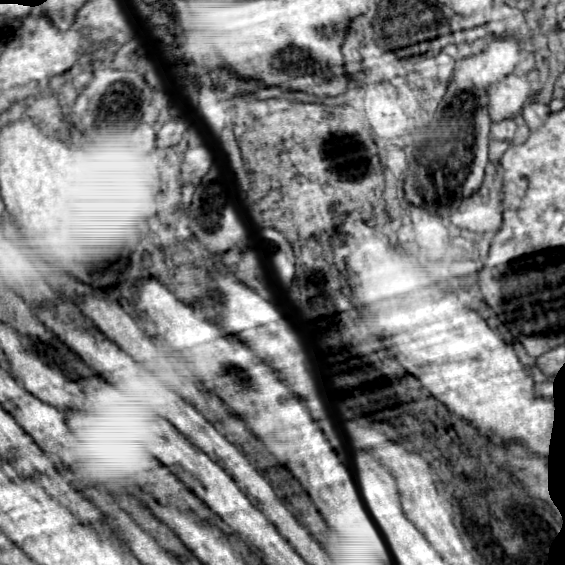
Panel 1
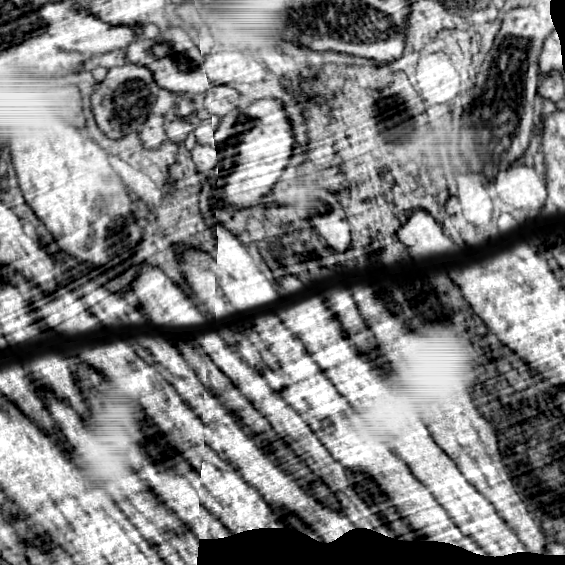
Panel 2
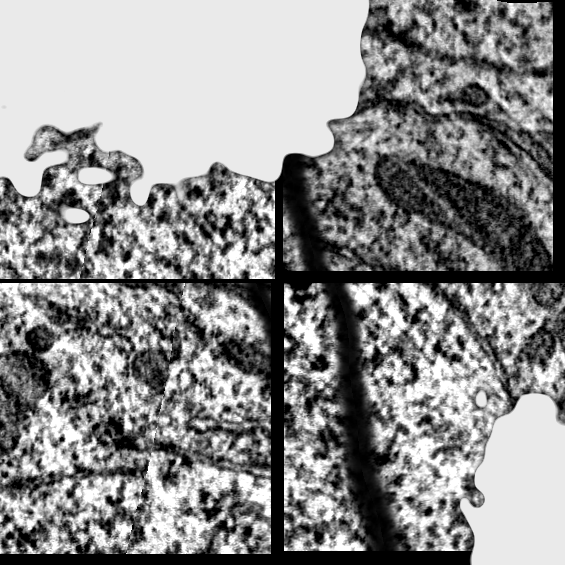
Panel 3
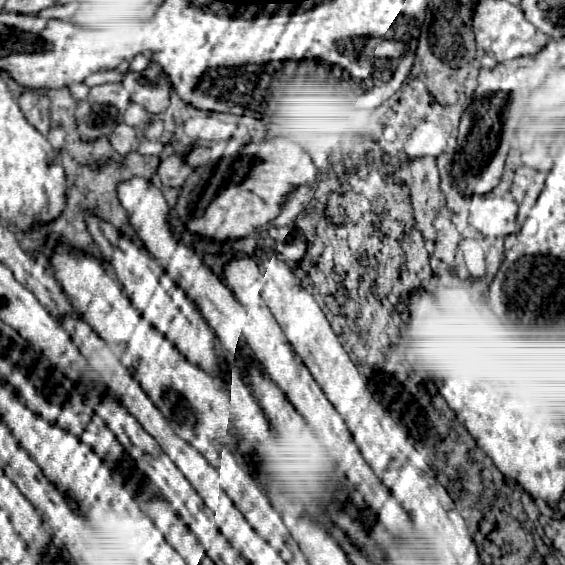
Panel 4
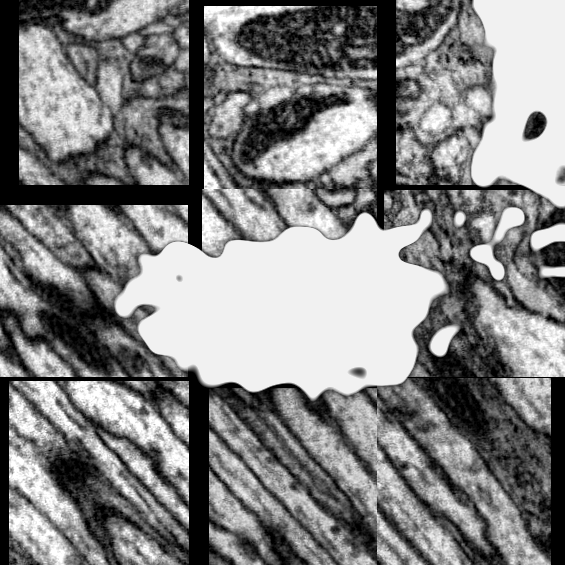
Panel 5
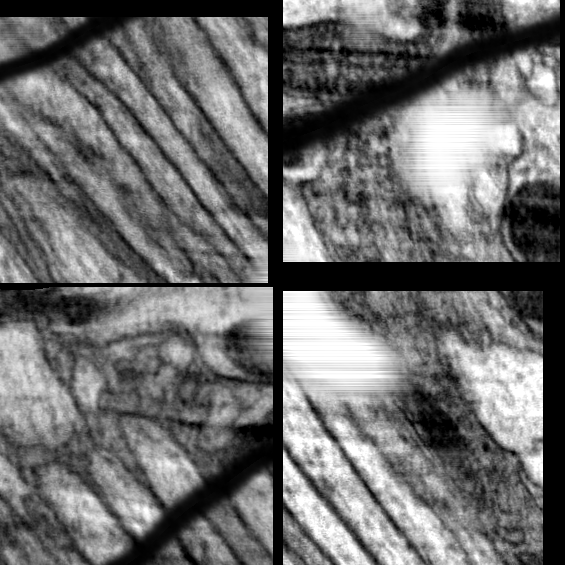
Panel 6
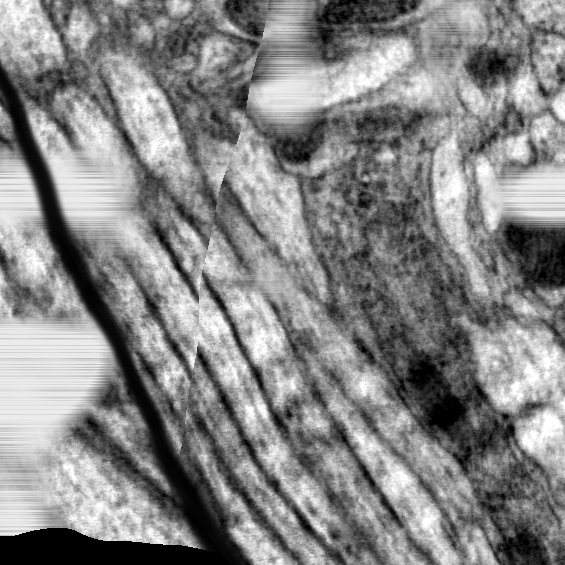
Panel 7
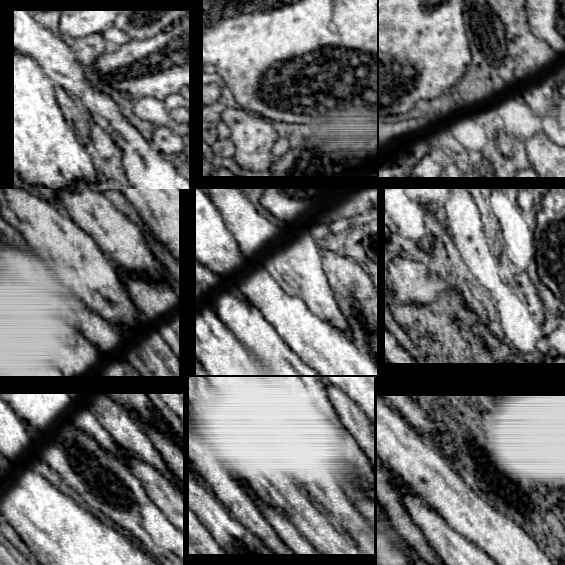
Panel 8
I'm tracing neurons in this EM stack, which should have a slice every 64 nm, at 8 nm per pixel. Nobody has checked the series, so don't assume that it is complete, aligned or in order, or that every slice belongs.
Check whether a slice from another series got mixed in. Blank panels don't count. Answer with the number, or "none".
3

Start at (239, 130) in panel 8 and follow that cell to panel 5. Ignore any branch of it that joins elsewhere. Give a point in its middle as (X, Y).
(228, 117)

